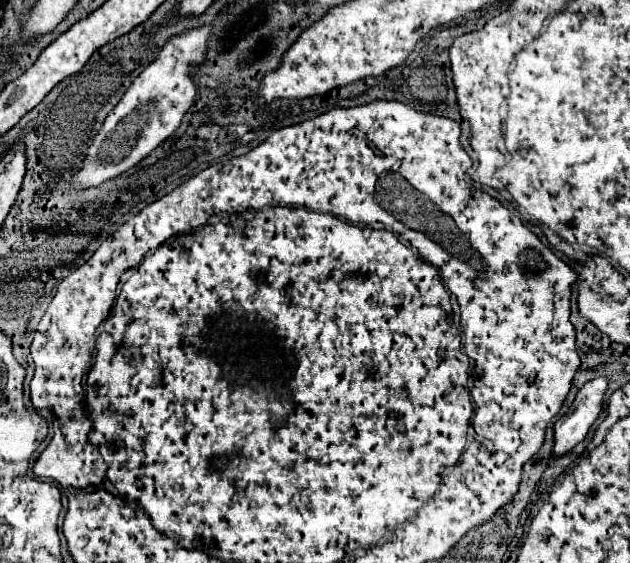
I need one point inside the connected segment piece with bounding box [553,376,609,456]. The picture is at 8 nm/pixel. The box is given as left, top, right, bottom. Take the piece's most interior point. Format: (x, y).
(570, 429)

